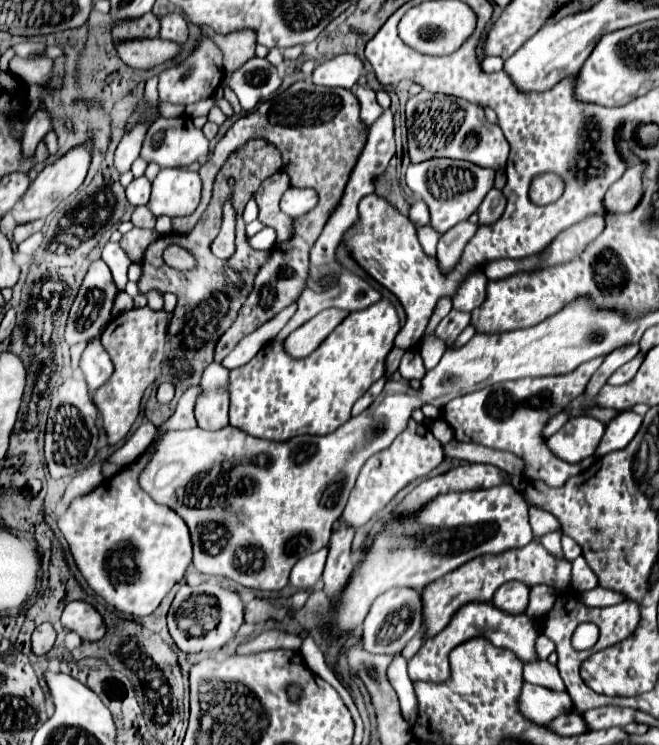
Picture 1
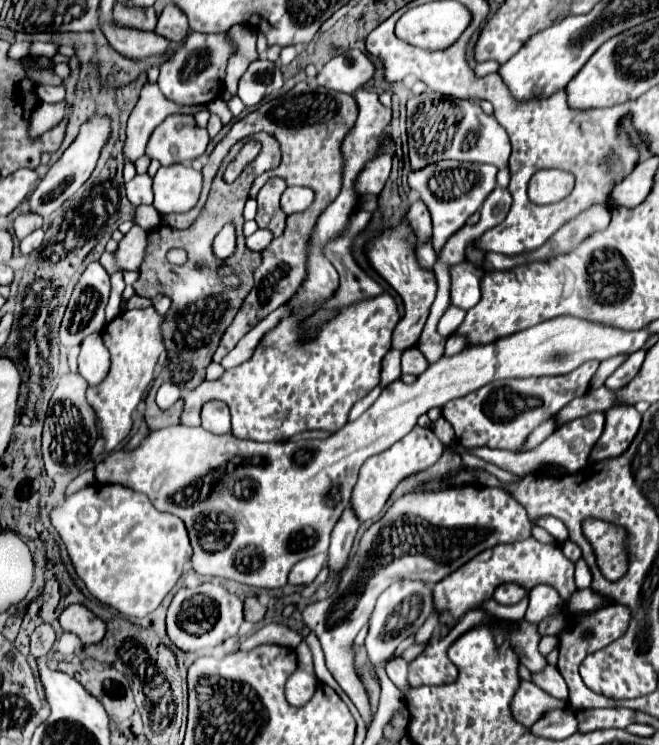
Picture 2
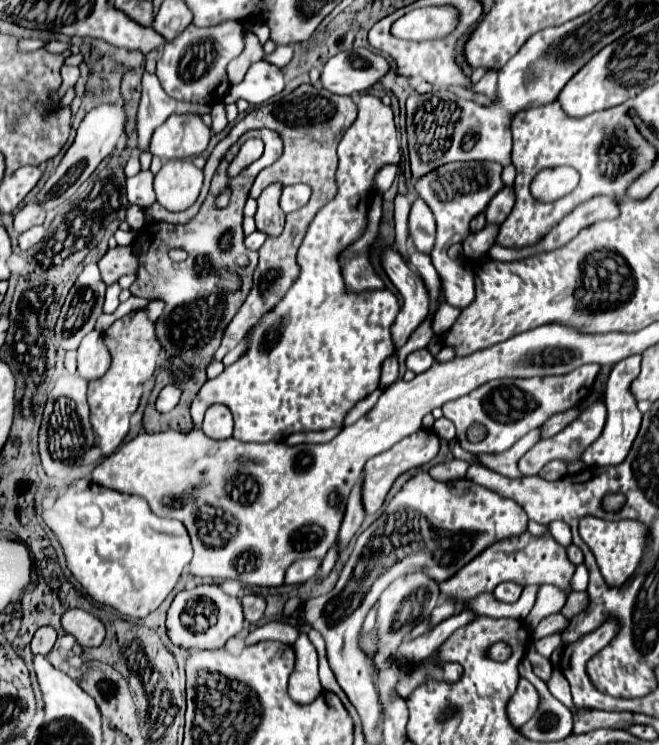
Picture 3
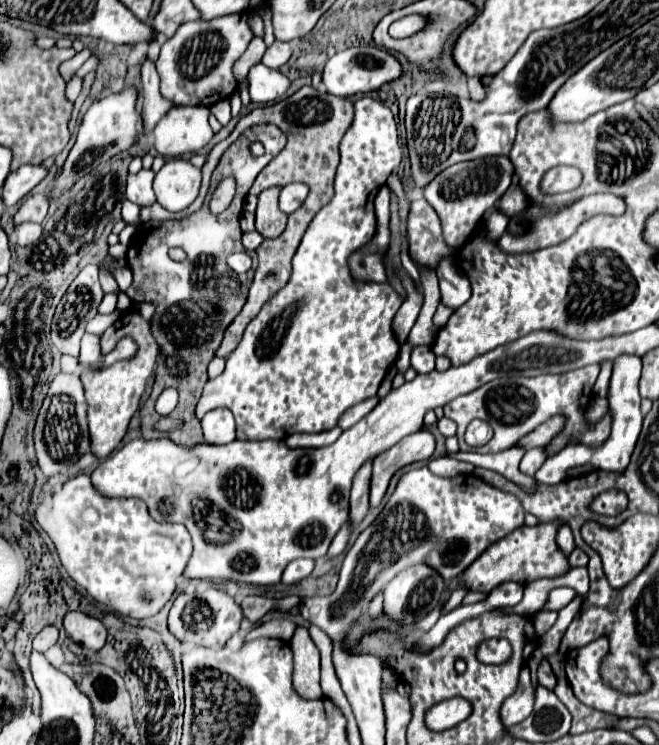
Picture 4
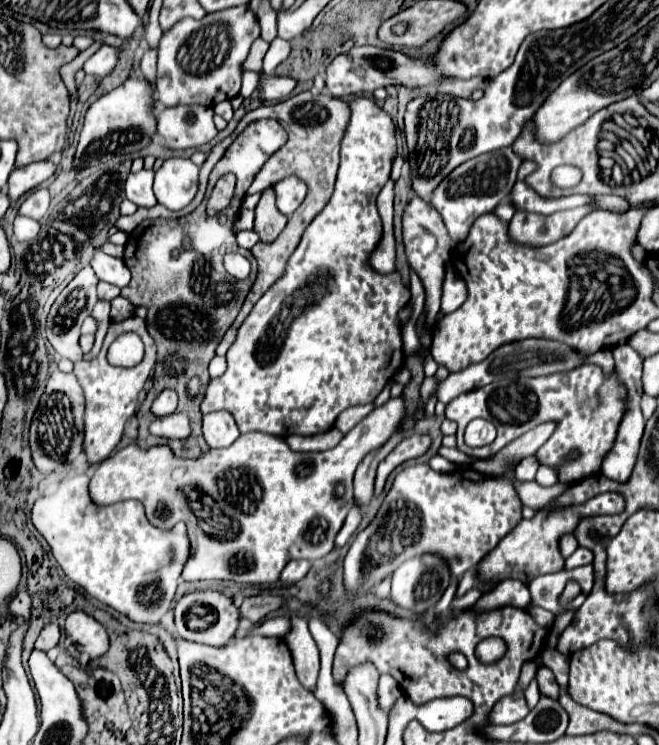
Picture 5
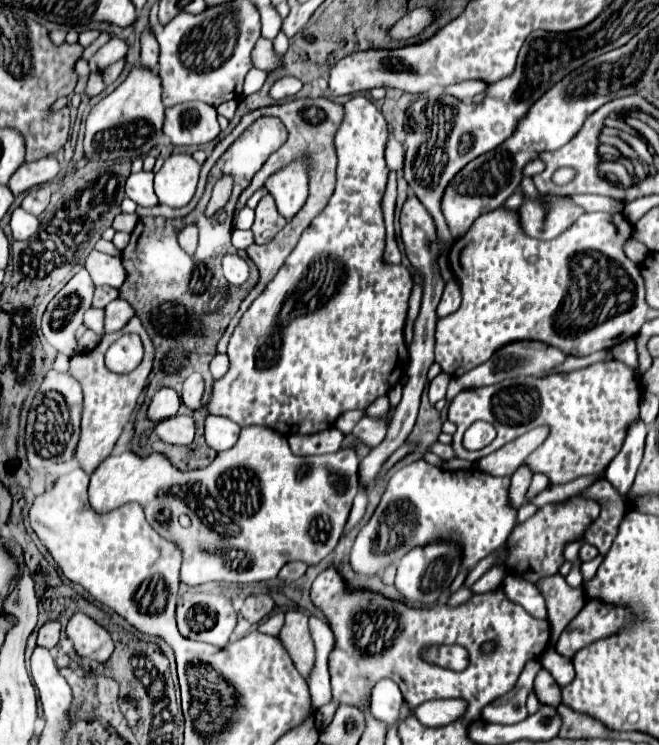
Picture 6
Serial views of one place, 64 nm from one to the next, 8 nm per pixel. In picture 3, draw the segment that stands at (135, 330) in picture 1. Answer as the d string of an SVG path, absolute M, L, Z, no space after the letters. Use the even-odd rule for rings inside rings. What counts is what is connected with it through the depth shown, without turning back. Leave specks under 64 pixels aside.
M136 310L116 320L104 332L104 344L112 354L112 366L100 380L88 384L88 404L90 422L98 436L96 444L100 446L102 454L108 456L120 446L130 430L130 416L138 408L144 382L150 380L156 370L156 358L162 346L156 338L154 322L148 318L148 310Z

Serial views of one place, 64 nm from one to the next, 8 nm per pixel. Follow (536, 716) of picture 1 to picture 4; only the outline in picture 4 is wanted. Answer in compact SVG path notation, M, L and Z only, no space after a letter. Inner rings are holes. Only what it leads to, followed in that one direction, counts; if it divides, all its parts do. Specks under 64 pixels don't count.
M522 668L518 690L508 700L504 700L502 710L500 710L504 726L520 724L522 720L526 720L532 714L532 708L534 708L534 688L530 682L530 670Z

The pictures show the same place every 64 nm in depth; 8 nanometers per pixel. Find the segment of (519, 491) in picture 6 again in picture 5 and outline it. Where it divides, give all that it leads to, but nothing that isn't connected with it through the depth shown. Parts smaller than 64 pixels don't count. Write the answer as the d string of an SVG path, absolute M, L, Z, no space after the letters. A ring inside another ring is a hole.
M534 454L522 458L522 462L516 466L516 478L518 480L534 480L534 474L536 474L538 466L540 466L540 462Z

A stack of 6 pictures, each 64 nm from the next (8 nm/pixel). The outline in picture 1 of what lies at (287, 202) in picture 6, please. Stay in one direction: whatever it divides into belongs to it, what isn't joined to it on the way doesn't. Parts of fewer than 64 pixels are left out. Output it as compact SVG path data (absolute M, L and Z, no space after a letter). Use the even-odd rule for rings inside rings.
M288 188L286 194L282 196L280 208L284 214L288 214L290 218L302 216L308 210L312 210L318 202L318 194L314 190L304 190L304 188Z

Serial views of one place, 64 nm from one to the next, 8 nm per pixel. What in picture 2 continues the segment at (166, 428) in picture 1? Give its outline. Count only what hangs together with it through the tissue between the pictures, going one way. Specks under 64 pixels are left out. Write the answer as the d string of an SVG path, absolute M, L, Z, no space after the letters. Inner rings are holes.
M380 294L368 302L342 308L340 314L318 332L316 340L312 340L306 346L298 346L296 330L300 330L302 322L296 322L290 316L260 340L254 356L248 362L226 370L224 376L216 382L202 382L194 390L184 390L182 394L184 410L180 414L180 424L198 426L202 404L206 400L216 398L230 406L231 432L237 438L272 442L272 440L290 440L292 436L306 430L336 432L340 426L348 422L350 408L380 382L380 364L386 352L390 350L392 332L398 326L398 322L400 314L394 298L390 294Z

